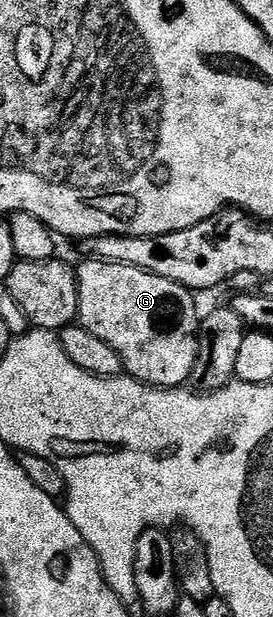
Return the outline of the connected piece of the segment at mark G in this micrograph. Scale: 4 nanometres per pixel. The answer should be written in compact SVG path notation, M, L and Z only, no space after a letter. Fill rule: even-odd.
M91 259L79 263L76 269L79 324L118 351L127 376L154 389L187 386L188 376L198 359L202 320L201 310L196 310L196 301L192 298L195 297L193 290L138 267Z

